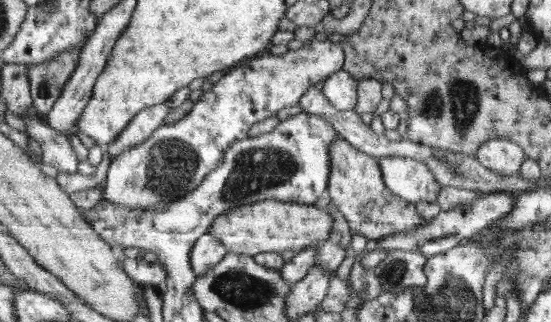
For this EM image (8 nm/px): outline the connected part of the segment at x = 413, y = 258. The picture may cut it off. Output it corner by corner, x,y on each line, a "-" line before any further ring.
397,249
389,252
375,267
382,292
397,296
410,289
425,287
427,261
425,254
413,250

